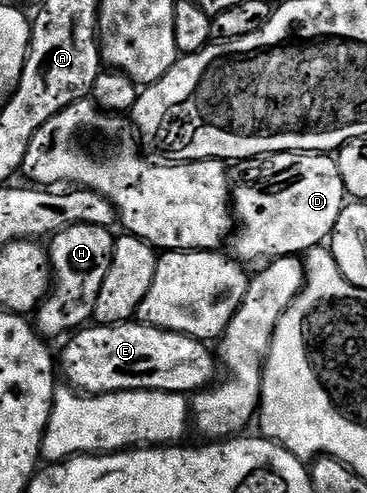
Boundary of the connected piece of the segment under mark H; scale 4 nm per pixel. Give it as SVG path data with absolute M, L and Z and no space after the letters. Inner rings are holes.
M81 224L56 233L49 241L52 287L36 313L39 336L54 342L57 336L73 334L93 321L96 298L100 298L100 286L104 286L104 278L108 278L108 266L112 266L115 239L111 229Z

